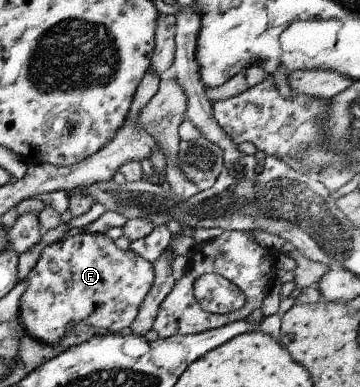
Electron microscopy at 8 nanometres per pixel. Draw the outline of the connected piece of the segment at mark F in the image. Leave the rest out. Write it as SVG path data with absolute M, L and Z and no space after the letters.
M78 233L44 246L33 268L24 278L25 290L18 300L16 320L30 338L47 346L55 347L71 323L87 323L94 329L103 328L109 333L118 333L129 326L137 314L139 305L148 293L153 280L151 262L139 256L134 248L122 251L107 234Z

